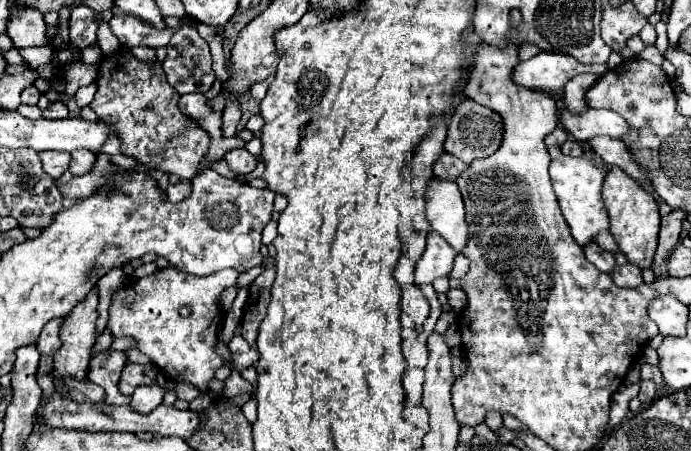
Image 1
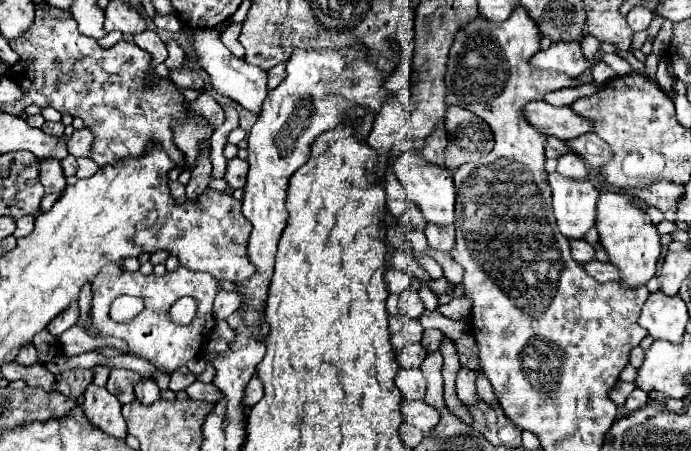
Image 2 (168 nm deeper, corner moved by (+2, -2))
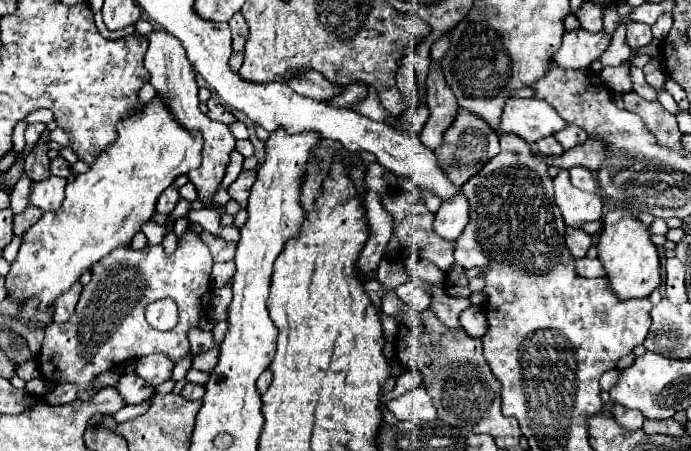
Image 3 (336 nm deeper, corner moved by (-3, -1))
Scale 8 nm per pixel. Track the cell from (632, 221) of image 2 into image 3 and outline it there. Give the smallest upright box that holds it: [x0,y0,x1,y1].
[597,209,661,299]

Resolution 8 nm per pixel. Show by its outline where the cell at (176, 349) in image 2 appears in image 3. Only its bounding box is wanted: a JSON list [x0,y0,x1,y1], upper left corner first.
[37,231,211,401]

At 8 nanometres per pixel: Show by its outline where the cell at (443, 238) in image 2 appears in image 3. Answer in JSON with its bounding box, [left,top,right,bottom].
[433,191,469,241]

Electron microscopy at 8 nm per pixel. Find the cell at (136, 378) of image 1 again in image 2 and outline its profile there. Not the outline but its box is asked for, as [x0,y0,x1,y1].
[106,368,140,402]

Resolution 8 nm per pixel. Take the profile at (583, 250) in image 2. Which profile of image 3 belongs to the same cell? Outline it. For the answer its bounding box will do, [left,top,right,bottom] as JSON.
[565,227,591,259]

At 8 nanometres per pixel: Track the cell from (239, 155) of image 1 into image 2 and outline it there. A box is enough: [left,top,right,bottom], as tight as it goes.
[226,158,248,188]

